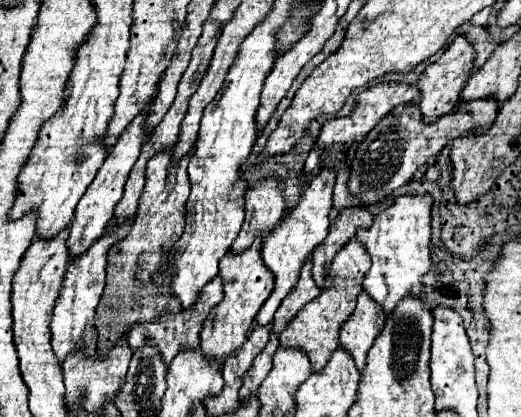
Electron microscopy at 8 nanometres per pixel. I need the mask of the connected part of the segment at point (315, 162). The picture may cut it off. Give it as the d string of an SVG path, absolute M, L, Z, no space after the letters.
M381 83L381 85L375 85L375 87L369 87L367 91L363 91L359 97L357 97L357 107L351 115L347 117L341 117L341 119L329 119L325 121L323 129L321 129L321 135L313 147L313 151L309 153L307 161L305 161L305 171L301 175L301 185L311 177L311 173L315 169L321 167L321 155L323 155L323 149L331 147L331 145L351 145L353 141L365 137L385 115L389 115L393 111L393 107L397 105L403 105L403 103L413 103L417 101L419 97L419 91L415 85L401 85L401 83Z

